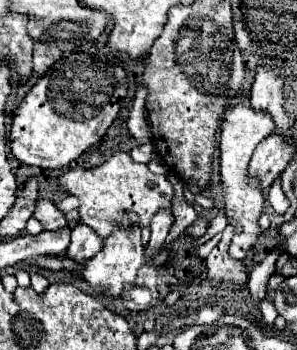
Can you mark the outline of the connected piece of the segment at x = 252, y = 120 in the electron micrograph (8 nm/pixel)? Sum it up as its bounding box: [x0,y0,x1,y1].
[220,97,274,261]

